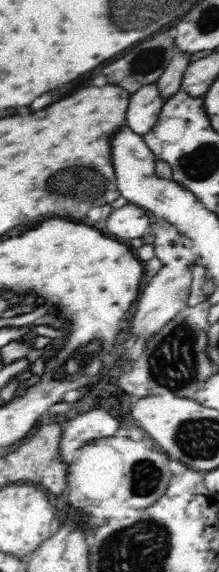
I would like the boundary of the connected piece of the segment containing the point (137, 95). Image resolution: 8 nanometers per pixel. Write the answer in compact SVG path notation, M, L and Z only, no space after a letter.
M160 83L143 86L133 93L127 112L128 127L134 132L145 133L154 126L162 114L168 96L164 96Z

